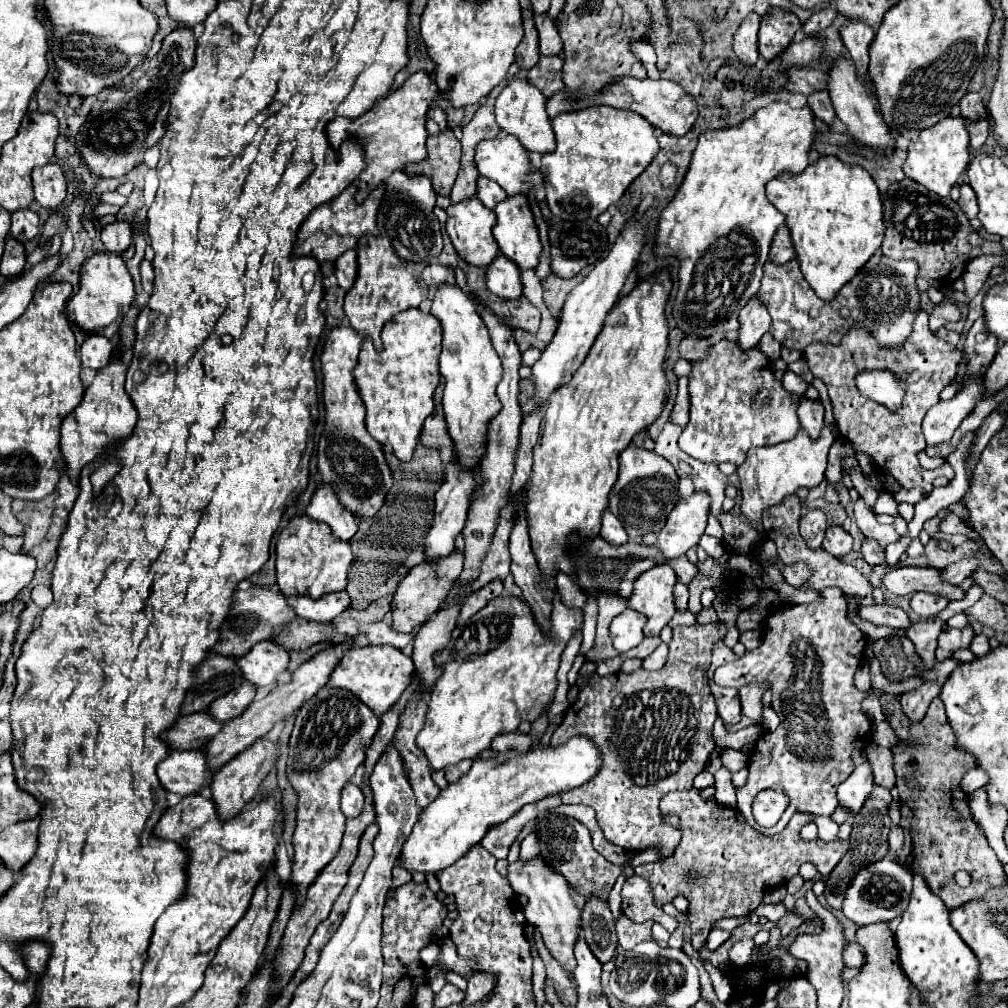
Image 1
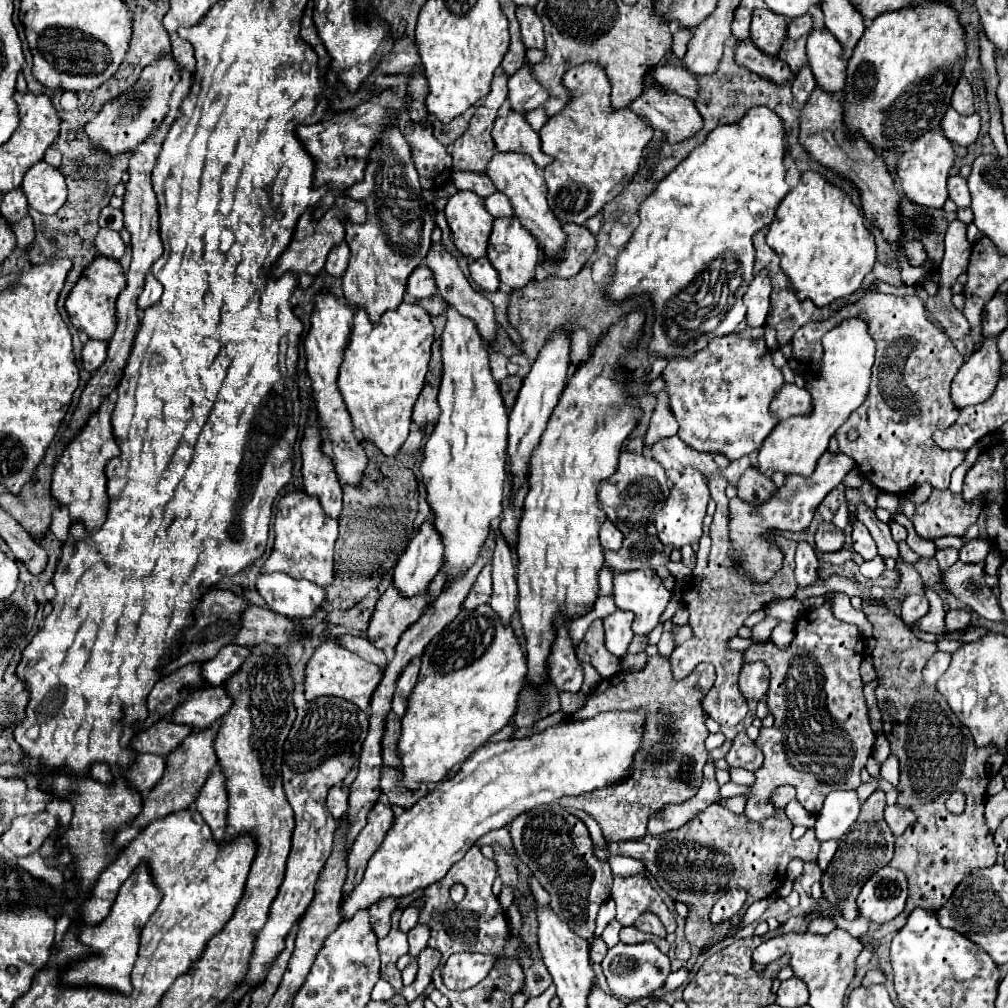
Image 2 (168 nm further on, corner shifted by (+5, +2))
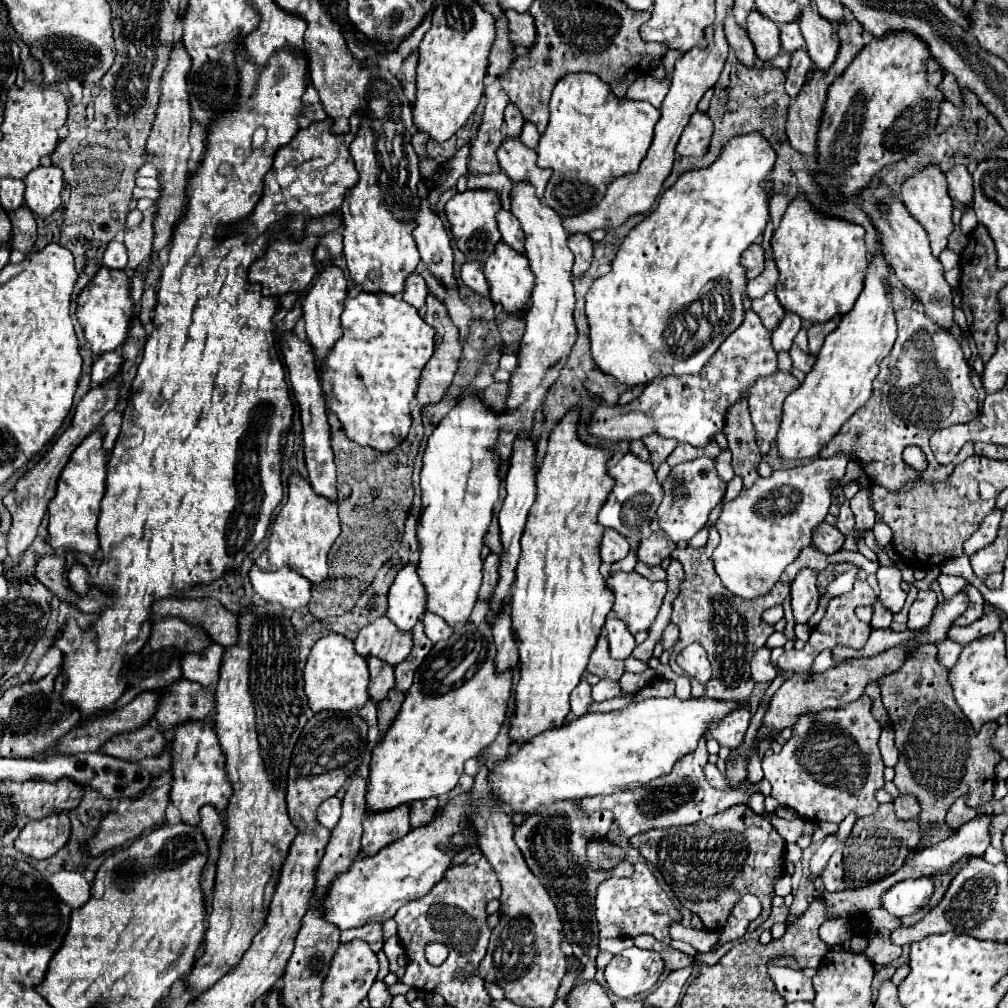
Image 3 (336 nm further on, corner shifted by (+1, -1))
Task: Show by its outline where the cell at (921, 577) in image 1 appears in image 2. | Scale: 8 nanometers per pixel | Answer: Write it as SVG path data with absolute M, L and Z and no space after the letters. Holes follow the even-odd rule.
M957 562L947 570L947 574L943 574L943 586L981 618L991 622L1003 622L1003 610L997 602L997 596L983 578L985 562Z

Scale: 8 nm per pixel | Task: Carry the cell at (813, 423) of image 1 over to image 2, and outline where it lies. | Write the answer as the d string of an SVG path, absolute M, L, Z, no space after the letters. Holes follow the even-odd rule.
M783 384L783 388L771 400L769 410L779 420L785 420L795 414L809 414L811 412L811 396L807 394L805 388L799 388L795 384Z

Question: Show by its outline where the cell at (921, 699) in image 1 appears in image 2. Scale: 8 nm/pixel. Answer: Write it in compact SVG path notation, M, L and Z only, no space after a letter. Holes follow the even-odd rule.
M937 652L925 666L923 670L923 676L925 676L925 682L931 682L935 684L937 678L941 678L941 674L949 668L949 662L951 662L951 654L947 652Z

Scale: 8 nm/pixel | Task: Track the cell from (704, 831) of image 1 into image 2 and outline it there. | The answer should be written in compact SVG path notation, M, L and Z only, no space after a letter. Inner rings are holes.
M711 804L707 810L703 810L701 814L697 814L691 822L687 822L683 828L679 828L675 832L675 840L679 842L693 842L693 844L699 844L699 846L705 846L705 848L717 848L717 850L705 850L705 852L693 852L693 848L673 848L673 832L667 832L667 834L659 834L659 836L651 836L651 834L645 834L643 838L639 840L623 840L623 842L611 842L607 844L607 850L599 850L595 848L595 854L597 858L601 860L607 860L609 854L623 854L623 856L631 856L631 858L637 858L645 864L645 868L655 876L655 880L659 882L659 886L677 902L683 902L689 906L689 916L687 916L687 926L685 926L685 936L689 940L691 946L697 946L697 948L709 948L721 940L725 940L729 928L733 928L733 924L729 926L723 924L721 928L711 928L711 922L709 922L709 914L711 914L711 908L713 904L725 894L725 890L729 888L745 888L749 892L749 900L747 900L747 906L751 906L755 900L763 900L763 898L769 898L773 896L773 892L777 892L783 882L785 882L785 870L787 870L787 864L793 860L793 858L801 858L805 862L815 862L817 858L817 852L819 852L819 840L815 838L815 832L809 828L803 838L793 840L791 838L791 820L783 814L783 810L777 810L773 818L767 818L767 820L761 820L761 822L751 822L747 816L737 816L733 814L731 810L723 808L721 804Z

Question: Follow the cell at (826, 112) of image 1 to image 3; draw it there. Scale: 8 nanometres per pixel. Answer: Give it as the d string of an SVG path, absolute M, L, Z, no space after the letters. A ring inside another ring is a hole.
M797 49L791 57L791 67L787 71L787 83L785 83L785 89L787 89L787 95L791 99L795 99L801 91L801 87L805 85L807 81L807 75L809 71L813 69L813 63L809 59L809 55L803 51L803 49Z

